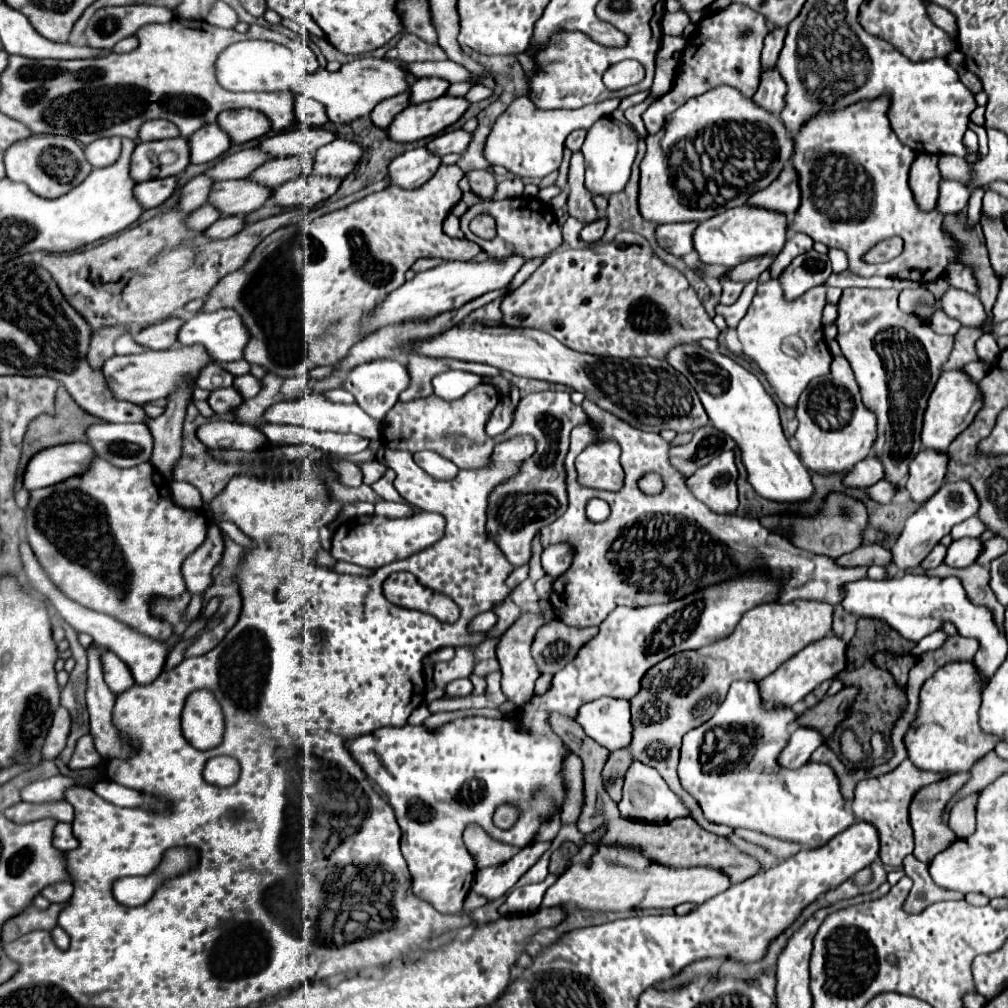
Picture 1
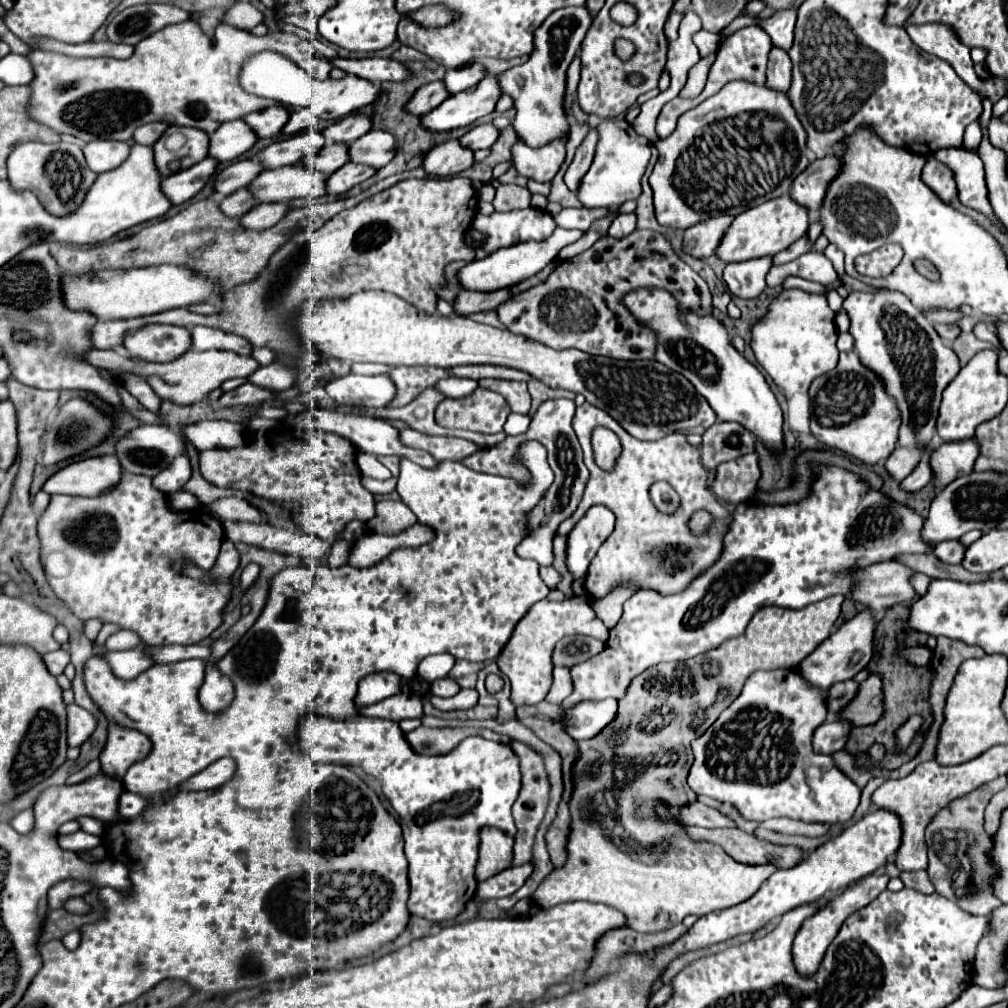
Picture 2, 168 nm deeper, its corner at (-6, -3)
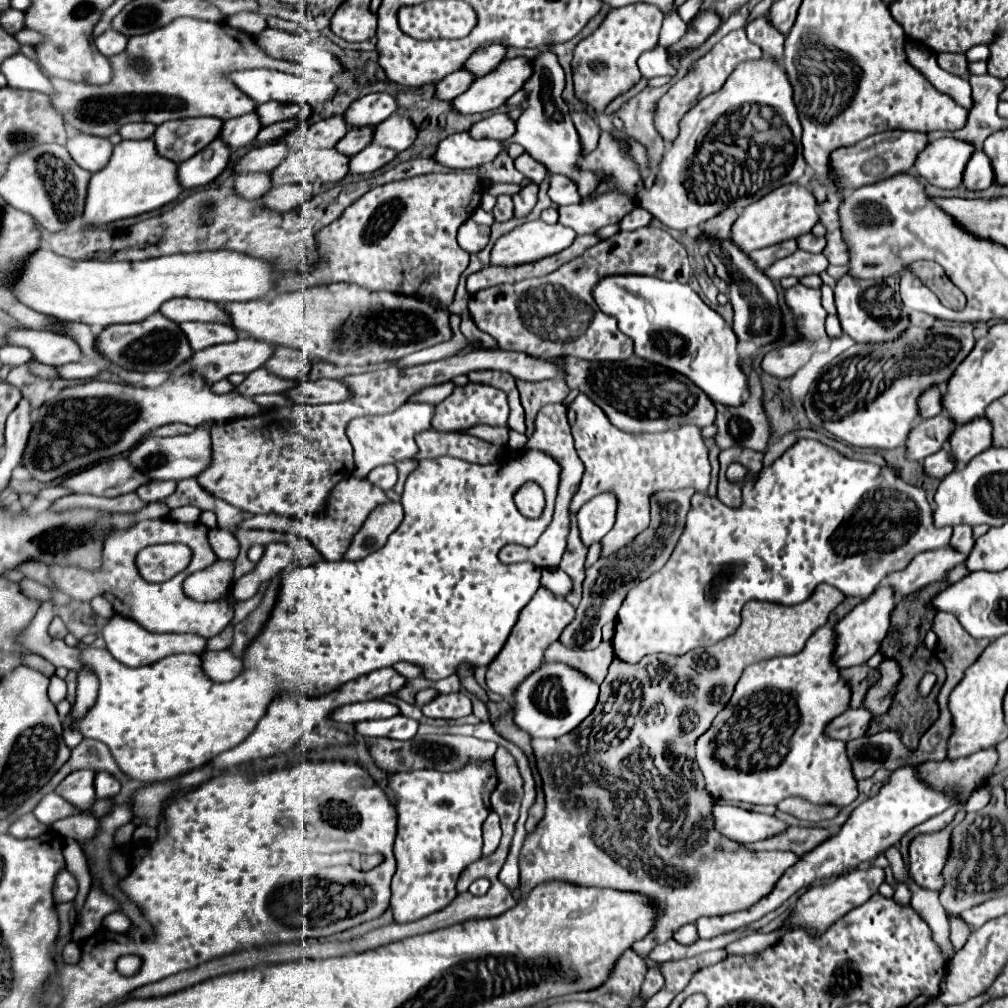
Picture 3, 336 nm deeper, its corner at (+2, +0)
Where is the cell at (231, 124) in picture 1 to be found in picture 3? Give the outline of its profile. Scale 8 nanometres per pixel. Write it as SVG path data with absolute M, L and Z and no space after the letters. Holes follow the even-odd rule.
M269 102L269 104L261 104L257 108L257 114L261 118L263 126L269 126L273 122L283 122L283 120L309 120L309 116L313 114L311 106L305 104L281 104L281 102Z

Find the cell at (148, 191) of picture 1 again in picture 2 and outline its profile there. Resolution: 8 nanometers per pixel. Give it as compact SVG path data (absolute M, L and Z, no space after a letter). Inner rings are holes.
M205 159L185 171L179 171L177 175L163 179L161 191L171 201L171 205L181 205L203 189L203 185L215 173L215 169L217 169L217 161Z

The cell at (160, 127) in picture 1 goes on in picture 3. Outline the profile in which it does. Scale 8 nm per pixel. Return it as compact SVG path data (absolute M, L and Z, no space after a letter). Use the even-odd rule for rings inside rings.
M131 122L131 124L123 124L119 128L119 134L121 134L121 138L137 138L137 140L141 140L141 138L151 138L155 128L157 126L153 126L149 122Z

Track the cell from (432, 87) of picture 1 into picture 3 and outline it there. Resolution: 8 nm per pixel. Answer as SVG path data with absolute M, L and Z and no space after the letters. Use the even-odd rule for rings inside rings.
M489 44L485 48L479 48L469 58L469 64L465 64L465 68L469 68L471 72L477 72L477 76L485 76L491 70L495 70L499 62L503 62L505 52L507 52L507 48L503 44Z

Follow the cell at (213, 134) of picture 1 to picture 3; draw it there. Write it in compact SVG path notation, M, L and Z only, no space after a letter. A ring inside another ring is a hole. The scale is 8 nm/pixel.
M253 110L253 112L245 114L245 116L227 120L219 138L225 140L231 148L237 148L237 146L251 144L259 130L261 130L261 122L259 122L257 112Z

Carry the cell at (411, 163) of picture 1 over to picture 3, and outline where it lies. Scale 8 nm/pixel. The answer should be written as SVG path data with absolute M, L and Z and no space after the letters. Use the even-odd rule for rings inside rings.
M461 132L441 140L435 152L435 160L453 170L477 168L481 164L493 162L501 152L501 148L503 148L501 140L489 140L489 138L475 140L469 136L469 132Z

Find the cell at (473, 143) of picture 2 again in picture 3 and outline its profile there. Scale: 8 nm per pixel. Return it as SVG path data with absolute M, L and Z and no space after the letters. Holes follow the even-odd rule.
M495 112L489 118L479 120L469 130L471 136L477 138L493 138L493 140L509 140L515 134L515 120L509 118L505 112Z

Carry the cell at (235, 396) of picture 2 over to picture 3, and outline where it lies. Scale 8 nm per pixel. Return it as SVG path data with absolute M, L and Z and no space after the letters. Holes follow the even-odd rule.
M259 368L255 372L251 372L245 382L241 382L241 386L235 388L235 392L243 394L243 396L257 396L257 394L273 394L273 392L287 392L289 388L297 386L299 382L295 380L285 380L279 378L275 374L271 374L265 368Z

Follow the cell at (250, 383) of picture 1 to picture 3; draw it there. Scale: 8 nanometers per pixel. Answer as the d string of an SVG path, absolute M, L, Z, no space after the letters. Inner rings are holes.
M277 346L273 356L267 360L265 368L269 372L273 372L275 376L301 382L307 378L309 370L311 370L311 362L309 362L309 356L301 350Z

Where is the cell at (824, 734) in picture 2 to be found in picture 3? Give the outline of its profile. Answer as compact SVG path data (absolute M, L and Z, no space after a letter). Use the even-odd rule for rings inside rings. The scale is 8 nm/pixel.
M867 708L847 710L829 724L829 728L827 728L829 738L845 740L845 742L861 738L861 736L865 736L871 720L873 720L873 714Z

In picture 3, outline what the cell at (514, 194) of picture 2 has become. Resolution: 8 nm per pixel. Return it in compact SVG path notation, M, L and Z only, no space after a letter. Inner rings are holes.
M499 196L497 206L493 208L495 222L507 222L513 218L513 200L511 196Z

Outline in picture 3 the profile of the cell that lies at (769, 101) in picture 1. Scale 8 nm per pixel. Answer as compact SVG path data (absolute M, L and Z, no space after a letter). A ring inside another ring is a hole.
M761 16L761 18L755 18L753 22L749 22L745 32L747 32L747 38L753 44L763 48L765 56L773 56L773 60L779 60L779 62L783 60L783 40L785 40L785 36L771 26L767 16Z

